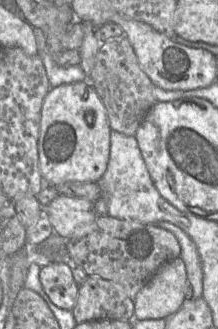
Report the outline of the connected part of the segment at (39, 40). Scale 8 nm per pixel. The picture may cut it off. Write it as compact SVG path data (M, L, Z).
M33 28L38 56L44 65L50 87L57 87L65 83L85 81L86 75L80 66L61 67L58 66L53 55L49 52L45 35L40 29Z

